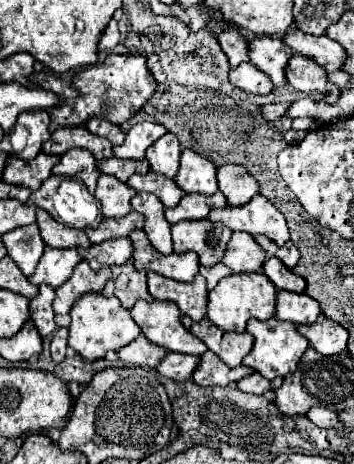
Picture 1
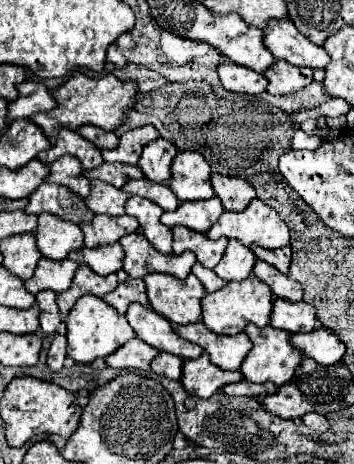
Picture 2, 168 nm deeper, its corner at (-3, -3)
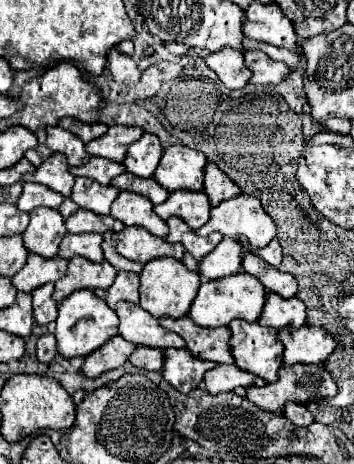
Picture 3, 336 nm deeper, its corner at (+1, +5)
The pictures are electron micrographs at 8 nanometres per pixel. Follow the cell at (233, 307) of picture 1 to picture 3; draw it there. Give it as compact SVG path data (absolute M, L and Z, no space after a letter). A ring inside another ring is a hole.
M236 272L236 274L230 274L226 278L208 280L208 282L200 284L198 296L190 308L190 318L198 326L204 326L204 328L228 326L234 318L256 322L262 314L264 302L266 302L266 290L260 284L260 280L256 280L254 276L248 276L248 272Z

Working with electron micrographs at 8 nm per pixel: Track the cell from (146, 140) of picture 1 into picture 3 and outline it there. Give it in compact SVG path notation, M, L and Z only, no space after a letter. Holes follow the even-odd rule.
M112 126L106 136L88 142L88 154L90 156L102 156L114 162L122 162L126 158L126 150L132 142L136 142L144 134L138 126Z

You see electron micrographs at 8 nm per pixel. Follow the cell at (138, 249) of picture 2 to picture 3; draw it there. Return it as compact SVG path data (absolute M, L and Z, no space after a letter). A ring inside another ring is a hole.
M128 226L122 232L104 232L104 256L116 270L140 274L146 262L162 256L182 260L184 252L182 244L170 244L138 226Z

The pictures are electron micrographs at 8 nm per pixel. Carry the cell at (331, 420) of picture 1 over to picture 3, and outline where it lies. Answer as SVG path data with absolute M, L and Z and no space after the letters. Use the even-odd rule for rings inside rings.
M296 402L286 404L284 416L286 416L292 424L296 424L296 426L308 426L308 424L314 422L314 416L310 414L310 410L308 410L304 404L296 404Z

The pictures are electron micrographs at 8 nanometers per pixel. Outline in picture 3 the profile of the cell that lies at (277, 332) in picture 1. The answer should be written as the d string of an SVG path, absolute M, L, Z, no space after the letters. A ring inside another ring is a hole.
M232 320L228 328L232 330L230 346L236 366L264 378L266 382L276 382L284 352L276 330L246 320Z

